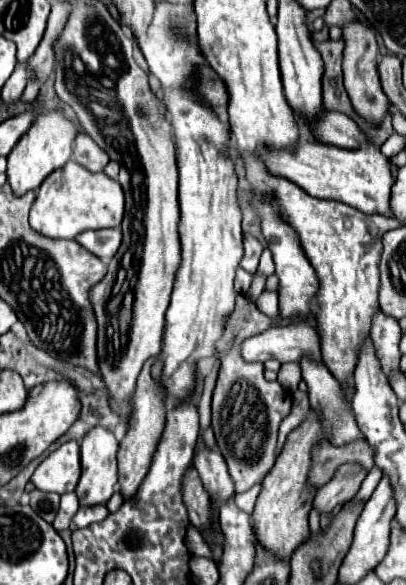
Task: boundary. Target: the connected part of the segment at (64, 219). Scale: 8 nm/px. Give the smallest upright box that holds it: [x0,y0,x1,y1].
[30,161,124,239]

